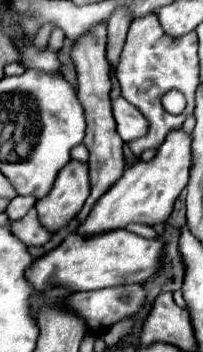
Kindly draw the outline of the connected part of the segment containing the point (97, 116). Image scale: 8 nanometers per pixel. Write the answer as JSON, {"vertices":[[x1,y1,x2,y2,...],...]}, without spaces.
{"vertices":[[99,25,95,31,89,31,81,41,73,47,73,63,77,67,77,79,79,79,79,101,85,109,85,121,87,121,87,135,83,143,89,149,89,181,91,181,91,195,87,197,81,213,77,215,81,221,89,215,93,203,123,175,125,163,123,163,123,141,119,139,119,133,115,131,115,119,111,115,111,81,109,81,109,61,105,59,105,47,107,47,107,27]]}

